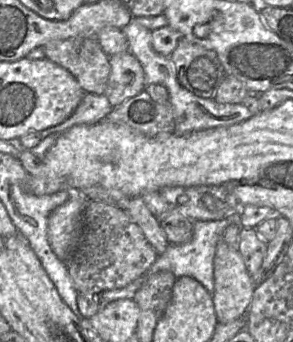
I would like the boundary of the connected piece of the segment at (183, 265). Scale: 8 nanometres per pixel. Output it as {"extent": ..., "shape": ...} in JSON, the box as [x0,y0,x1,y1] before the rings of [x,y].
{"extent":[101,202,240,304],"shape":[[[232,202],[232,211],[224,218],[214,221],[194,221],[192,239],[185,244],[175,245],[169,244],[167,249],[160,255],[157,255],[155,262],[150,268],[139,278],[128,284],[127,286],[114,290],[107,290],[101,293],[103,304],[119,300],[133,299],[135,293],[142,287],[145,281],[153,274],[161,271],[170,271],[176,278],[189,276],[200,282],[204,288],[212,294],[214,291],[214,256],[216,246],[223,237],[225,229],[231,224],[240,224],[240,207]]]}

